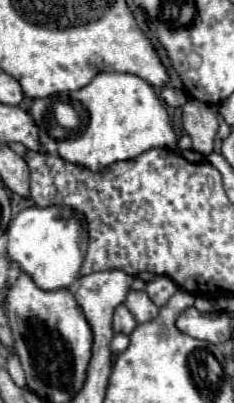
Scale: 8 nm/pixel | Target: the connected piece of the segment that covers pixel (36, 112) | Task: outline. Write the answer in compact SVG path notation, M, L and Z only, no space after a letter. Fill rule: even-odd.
M101 72L85 88L71 92L71 98L79 100L87 108L89 124L85 132L67 140L53 140L42 122L50 99L33 100L29 112L39 126L39 131L43 130L43 136L39 136L42 153L57 154L59 158L71 164L85 166L91 172L101 172L115 162L131 160L151 148L169 148L169 150L177 148L177 138L171 128L167 108L157 98L153 88L135 74Z

